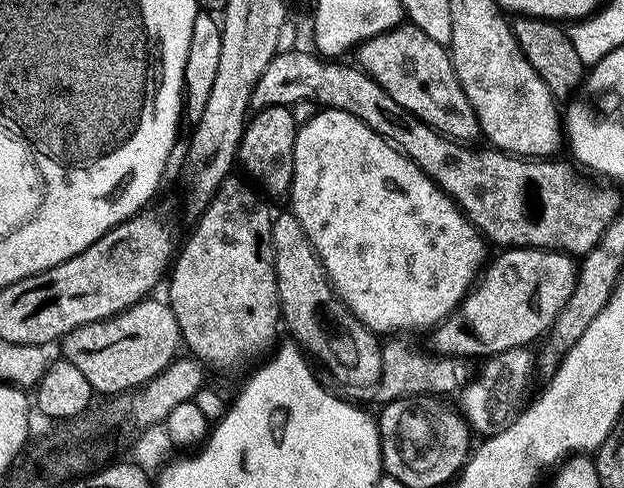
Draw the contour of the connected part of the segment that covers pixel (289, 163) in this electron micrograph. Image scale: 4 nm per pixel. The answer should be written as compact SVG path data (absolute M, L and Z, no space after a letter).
M276 106L257 112L247 124L245 135L242 138L239 151L239 164L243 165L248 176L263 191L263 194L271 201L286 200L293 194L295 181L295 147L298 140L300 123L297 123L294 111L288 107Z

